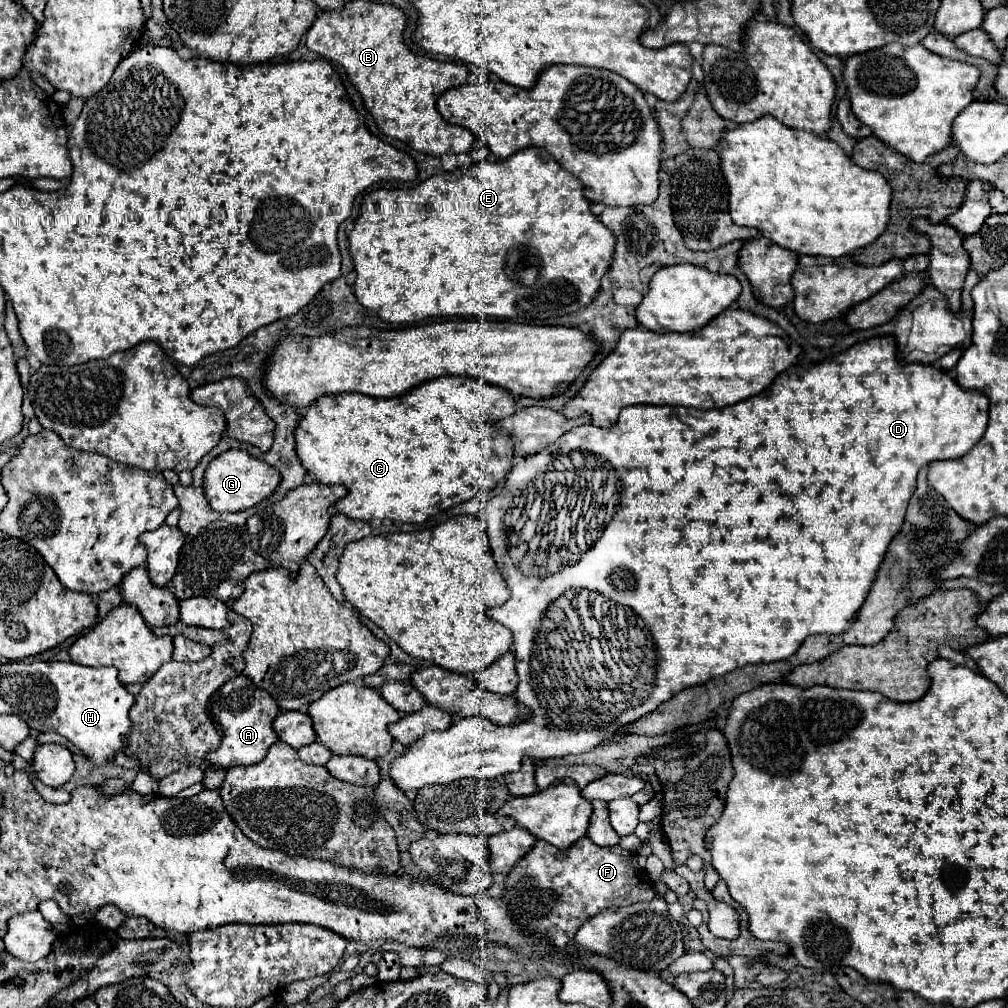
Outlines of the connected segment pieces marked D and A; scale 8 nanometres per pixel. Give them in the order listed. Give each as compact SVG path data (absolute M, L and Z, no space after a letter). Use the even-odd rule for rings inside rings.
M893 335L889 337L873 337L867 341L855 344L845 351L845 353L839 353L837 357L833 359L825 359L823 363L815 363L813 367L809 369L803 369L803 367L793 367L791 371L785 371L781 375L775 377L775 381L771 383L771 387L759 395L753 395L745 401L739 401L735 405L729 405L729 407L723 407L723 409L709 409L709 411L699 411L699 409L687 409L687 407L659 407L659 405L631 405L631 407L625 407L625 413L619 415L617 423L613 427L607 427L607 429L601 429L601 427L595 427L595 425L581 425L581 427L573 427L571 431L567 431L557 443L553 443L551 447L547 447L545 451L533 455L533 457L525 457L521 459L507 475L499 495L491 497L485 505L485 521L487 521L487 535L489 535L489 545L491 545L491 551L493 551L493 557L495 557L495 563L499 563L501 571L503 571L503 577L505 577L505 583L511 591L511 597L501 605L501 607L493 607L487 611L487 615L495 621L499 621L501 625L505 625L507 629L511 629L513 633L513 651L515 651L515 669L517 669L517 675L519 675L519 687L515 691L515 697L527 705L533 715L529 721L525 723L517 723L517 725L507 725L507 727L501 727L501 725L495 725L495 723L489 723L487 719L481 719L481 717L465 717L457 723L453 723L447 731L443 733L425 733L419 741L415 741L413 745L409 745L399 757L395 757L391 761L391 767L389 767L389 777L395 781L395 787L399 787L403 793L407 791L421 791L423 787L427 785L437 785L437 783L453 783L457 779L465 779L465 777L485 777L485 779L495 779L499 775L507 775L507 773L513 773L513 771L519 771L521 769L521 759L523 757L531 757L531 759L549 759L549 757L565 757L565 755L577 755L577 753L585 753L585 751L591 751L593 747L609 741L609 739L619 739L623 737L621 733L617 735L617 729L623 727L623 725L629 725L633 723L635 719L639 719L641 715L647 715L651 711L655 711L661 703L669 701L673 695L677 695L679 691L687 689L687 687L693 687L693 685L701 685L701 683L707 683L709 679L715 679L715 677L721 677L725 673L731 673L735 671L737 667L745 667L745 665L751 665L751 663L771 663L771 661L781 661L781 659L787 659L791 657L799 645L809 637L809 635L841 635L845 633L855 617L857 617L857 611L861 609L861 605L865 603L867 599L867 591L871 589L873 585L873 579L877 577L877 571L879 571L879 565L883 563L885 559L885 551L889 549L889 543L893 541L893 535L897 535L897 531L901 529L903 525L903 517L905 517L905 509L907 509L907 503L915 491L915 479L917 479L917 473L921 467L929 465L931 461L937 461L937 459L959 459L963 457L965 453L969 453L969 449L983 437L985 433L985 427L987 427L987 415L989 415L989 397L985 393L981 393L979 389L973 389L973 391L965 391L949 373L941 371L939 367L935 365L925 365L925 363L907 363L903 359L899 359L899 353L897 353L897 341ZM615 483L621 483L621 507L617 507L617 485ZM575 589L585 589L585 609L581 605L577 605L577 597L575 597Z
M237 675L231 681L227 681L211 697L209 709L221 727L223 739L221 739L221 747L205 757L207 763L223 769L229 769L235 765L253 765L267 755L273 743L277 743L277 733L273 731L273 719L277 717L279 707L265 689L259 689L245 675Z

